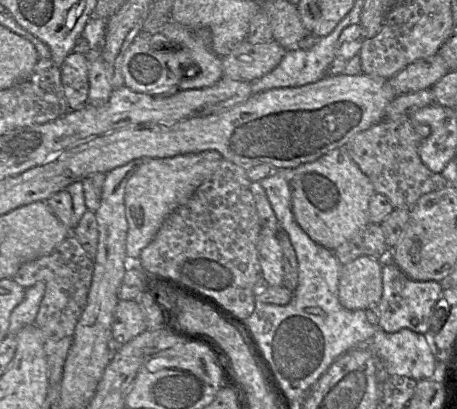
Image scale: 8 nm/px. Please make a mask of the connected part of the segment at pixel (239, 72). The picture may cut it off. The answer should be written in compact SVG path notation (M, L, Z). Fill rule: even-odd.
M245 39L222 58L224 76L254 82L275 69L286 53L275 40L251 44Z

